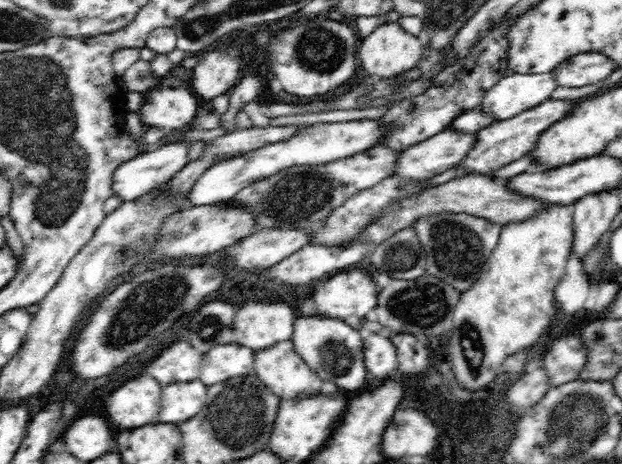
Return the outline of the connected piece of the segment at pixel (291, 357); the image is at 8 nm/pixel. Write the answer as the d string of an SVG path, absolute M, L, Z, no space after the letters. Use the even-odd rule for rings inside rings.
M292 341L277 343L265 350L255 351L255 375L261 380L269 391L279 396L282 400L297 400L321 393L325 386L322 381L293 349Z

